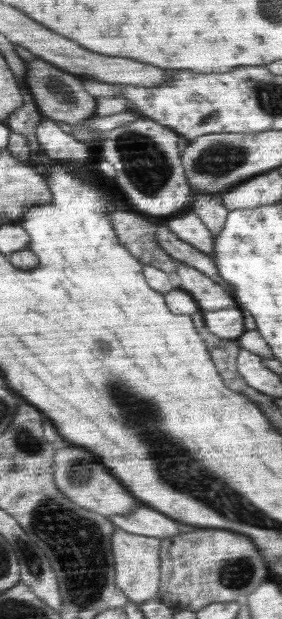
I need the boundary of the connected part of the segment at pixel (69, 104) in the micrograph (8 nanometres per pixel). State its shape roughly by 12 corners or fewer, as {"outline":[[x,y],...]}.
{"outline":[[24,61],[38,112],[76,125],[96,114],[83,79]]}

